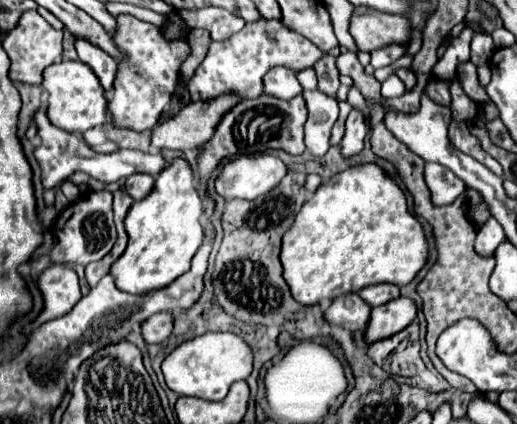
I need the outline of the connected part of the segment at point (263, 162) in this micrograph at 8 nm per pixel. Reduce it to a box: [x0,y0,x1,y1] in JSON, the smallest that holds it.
[215,154,287,200]

